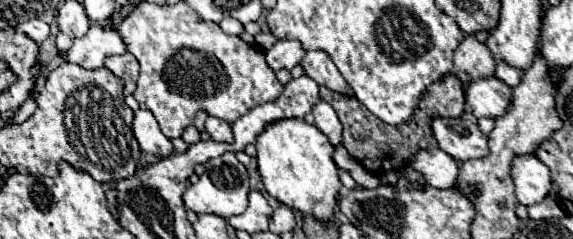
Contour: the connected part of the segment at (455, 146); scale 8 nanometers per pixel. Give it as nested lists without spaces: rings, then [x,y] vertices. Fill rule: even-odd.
[[[462,117],[434,119],[432,129],[438,147],[452,155],[456,161],[488,155],[488,137],[472,121],[466,121]]]

